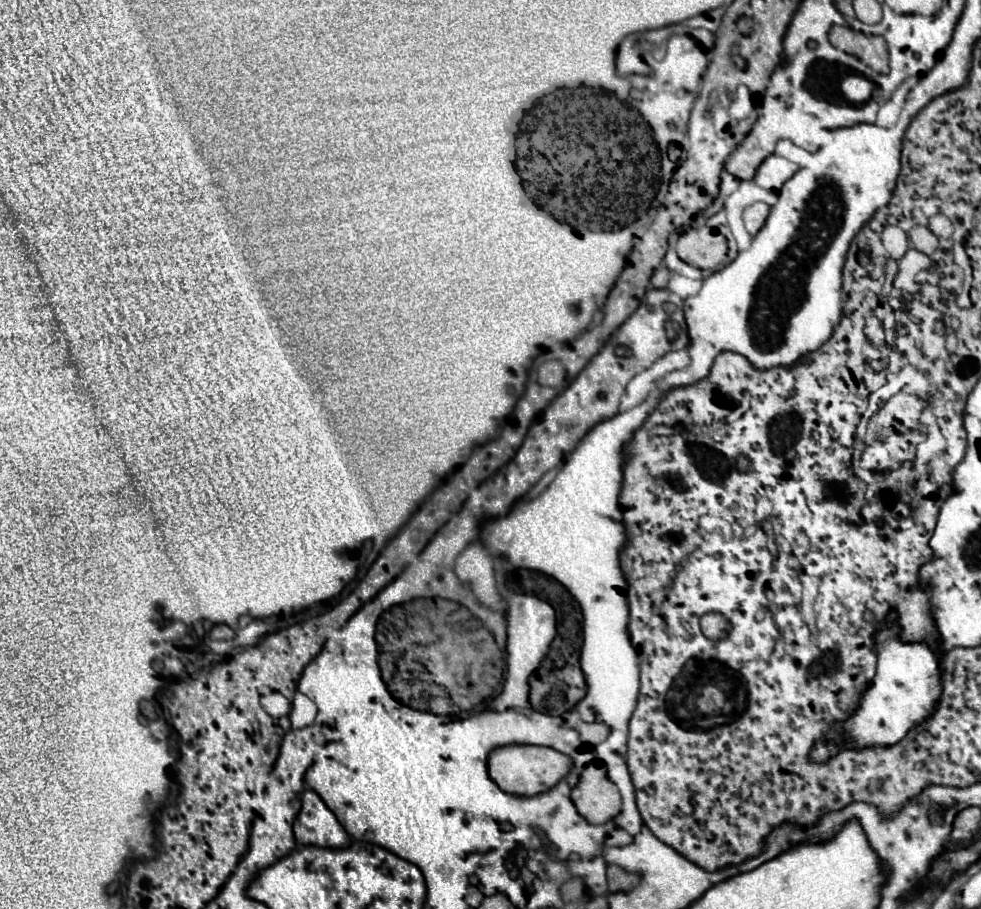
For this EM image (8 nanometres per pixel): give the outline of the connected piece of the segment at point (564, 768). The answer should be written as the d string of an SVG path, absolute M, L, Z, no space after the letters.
M510 744L510 746L496 748L488 758L490 778L504 792L516 794L516 796L536 796L536 794L548 792L570 772L570 768L572 768L572 760L566 754L562 754L554 748L546 748L546 746Z

